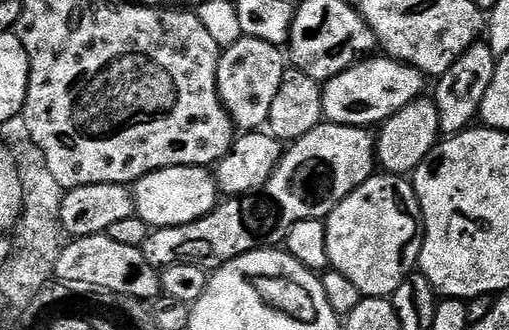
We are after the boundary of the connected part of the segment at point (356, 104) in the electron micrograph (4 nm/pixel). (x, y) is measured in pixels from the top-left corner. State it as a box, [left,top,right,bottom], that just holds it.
[323,55,425,127]

